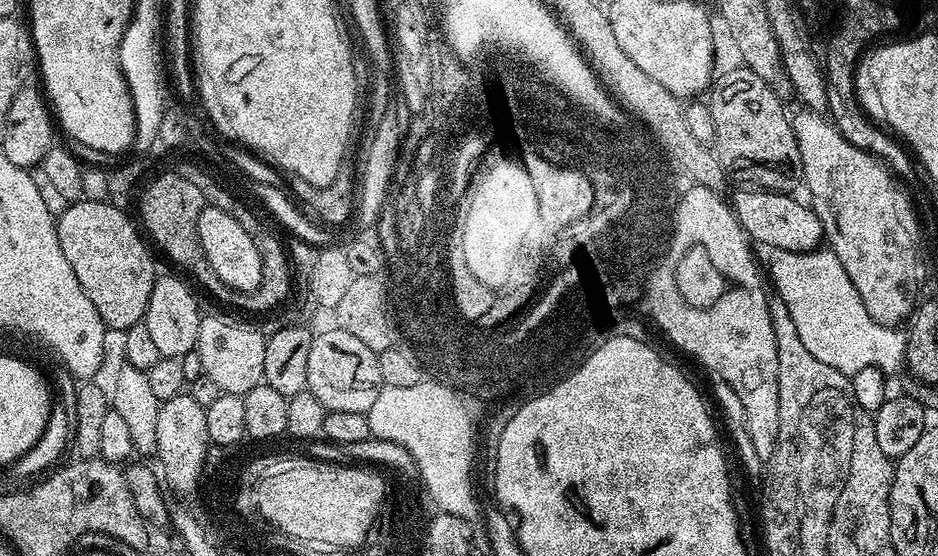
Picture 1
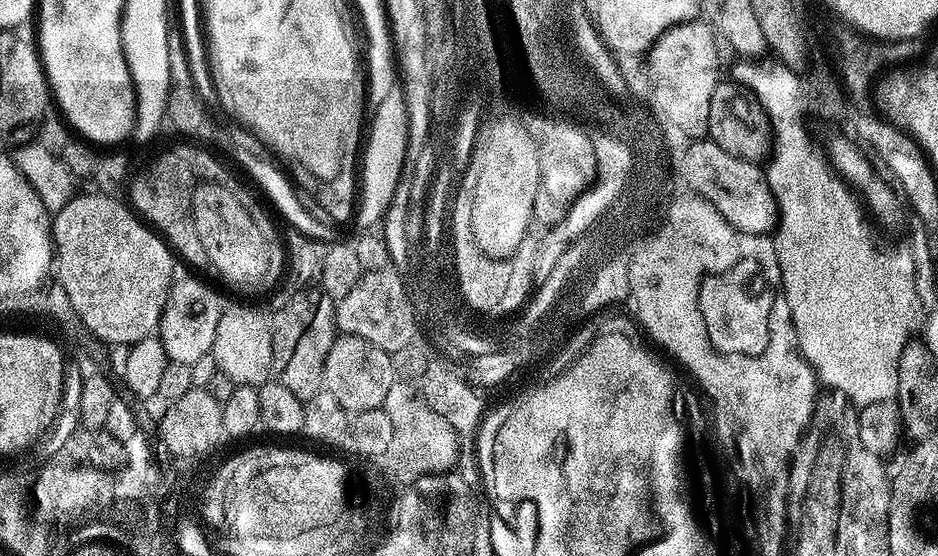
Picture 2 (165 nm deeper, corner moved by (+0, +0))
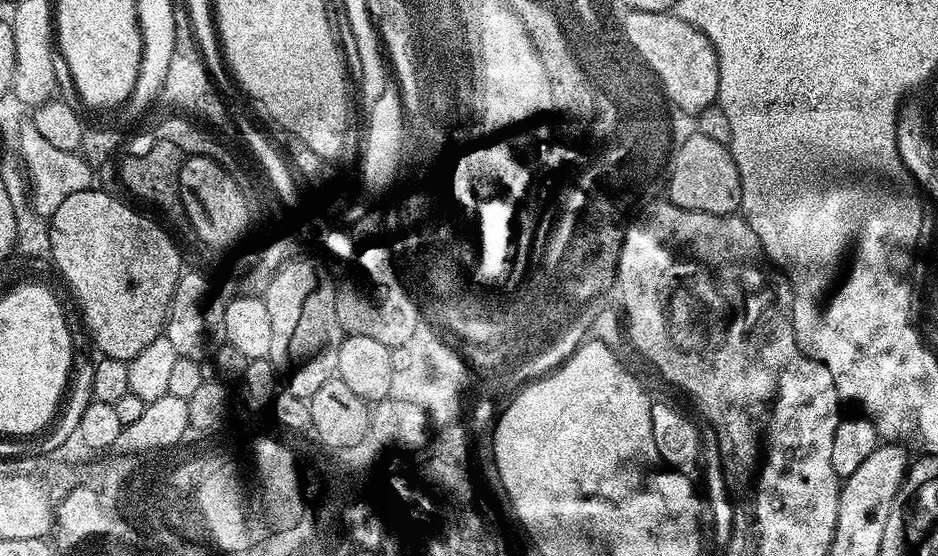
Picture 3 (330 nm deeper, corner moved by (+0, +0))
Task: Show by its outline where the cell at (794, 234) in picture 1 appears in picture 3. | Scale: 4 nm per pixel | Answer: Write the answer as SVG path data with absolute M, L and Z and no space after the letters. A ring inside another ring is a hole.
M697 134L693 139L688 139L684 151L677 160L676 177L670 184L671 200L680 208L694 210L695 212L710 212L725 216L737 211L740 207L740 166L734 162L727 144L720 144L714 138L706 138Z

